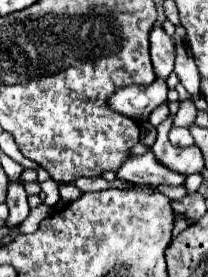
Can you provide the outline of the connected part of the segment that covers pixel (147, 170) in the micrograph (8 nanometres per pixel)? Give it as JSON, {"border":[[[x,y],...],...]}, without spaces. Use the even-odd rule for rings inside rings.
{"border":[[[152,152],[142,156],[132,156],[130,160],[126,160],[126,164],[118,170],[118,178],[128,180],[132,184],[152,184],[152,186],[160,184],[182,186],[186,180],[184,176],[178,176],[168,168],[162,168]]]}

